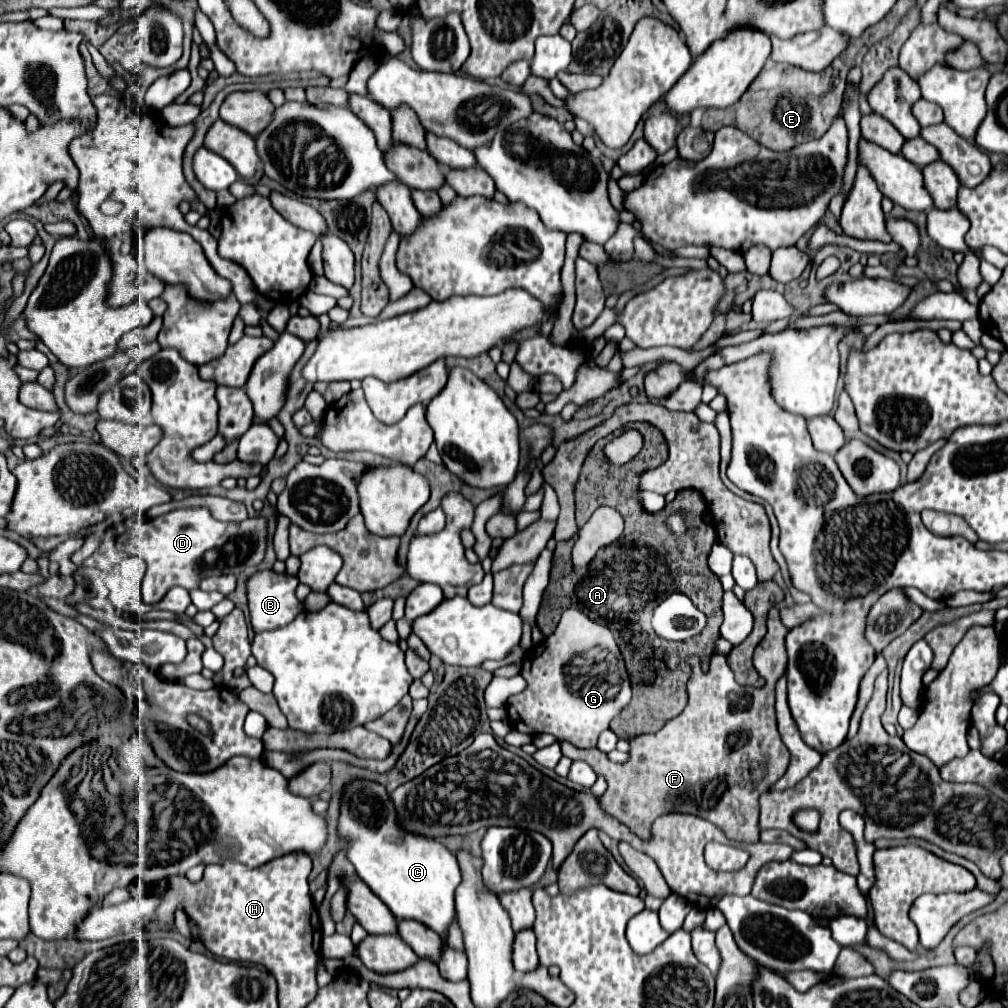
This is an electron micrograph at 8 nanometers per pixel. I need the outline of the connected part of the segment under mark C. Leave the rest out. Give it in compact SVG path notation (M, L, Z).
M350 780L344 786L338 816L338 836L344 842L346 858L356 868L360 880L402 920L418 920L442 934L456 916L454 890L462 882L456 856L428 836L414 836L396 822L396 808L386 786L370 780Z

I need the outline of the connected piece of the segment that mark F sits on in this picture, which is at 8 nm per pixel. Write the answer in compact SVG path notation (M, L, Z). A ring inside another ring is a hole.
M770 608L768 612L768 632L754 650L752 664L766 678L766 684L762 688L750 688L736 684L734 673L727 663L726 656L714 654L710 660L708 672L692 672L688 680L688 704L684 712L656 734L642 734L630 740L628 750L628 762L614 764L606 758L604 752L598 748L586 748L580 750L572 746L570 742L560 742L562 754L570 760L584 760L588 762L596 774L602 774L610 782L610 790L604 792L600 798L602 810L622 824L626 824L636 836L650 838L650 824L666 814L666 812L682 812L682 814L694 814L702 816L704 820L710 820L730 840L738 842L758 842L760 830L758 830L758 798L762 792L766 792L788 768L790 752L784 746L778 728L776 728L776 712L774 712L774 686L778 678L786 670L786 646L784 636L788 630L782 626L778 618L778 608ZM772 738L772 760L768 754L768 740Z

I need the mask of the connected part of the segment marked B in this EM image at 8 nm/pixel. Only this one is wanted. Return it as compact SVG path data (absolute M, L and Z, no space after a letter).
M262 570L252 574L246 580L246 596L248 596L248 608L250 608L250 626L254 632L264 632L264 630L276 630L286 624L290 624L302 610L304 604L296 598L294 590L298 586L296 576L288 574L278 574L274 570Z

